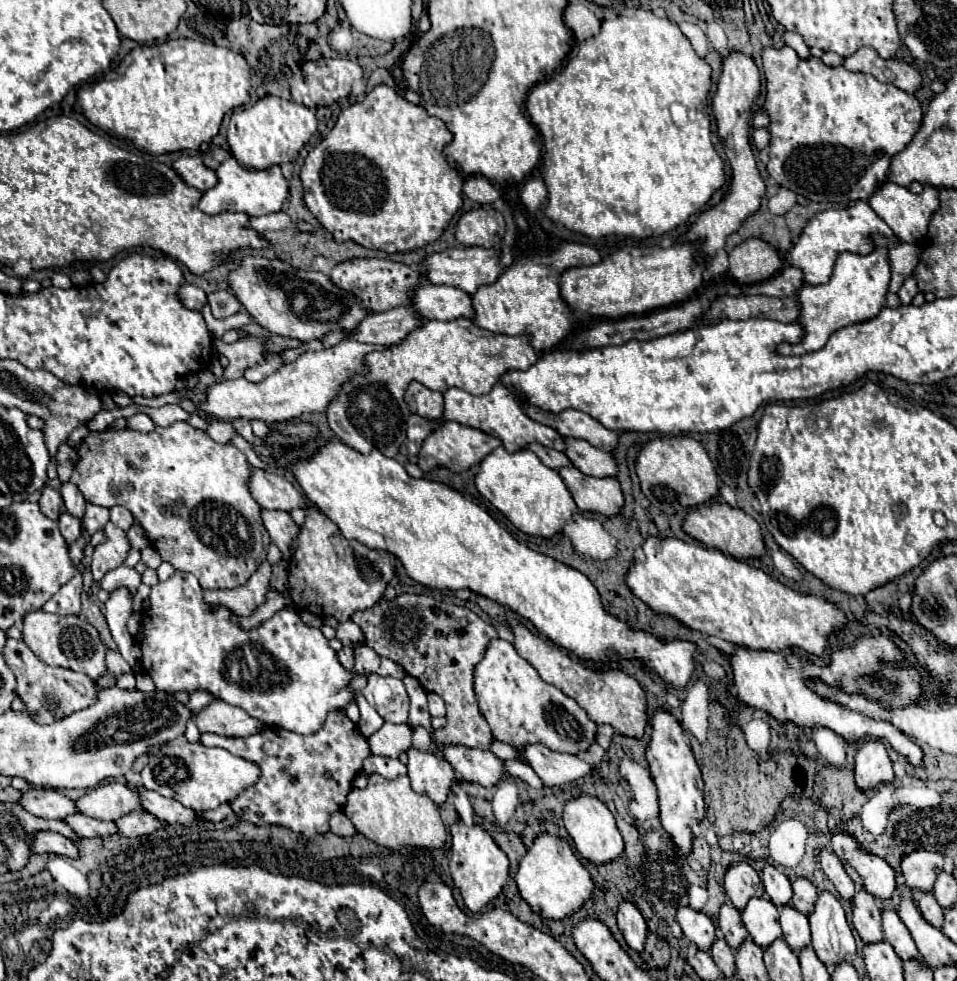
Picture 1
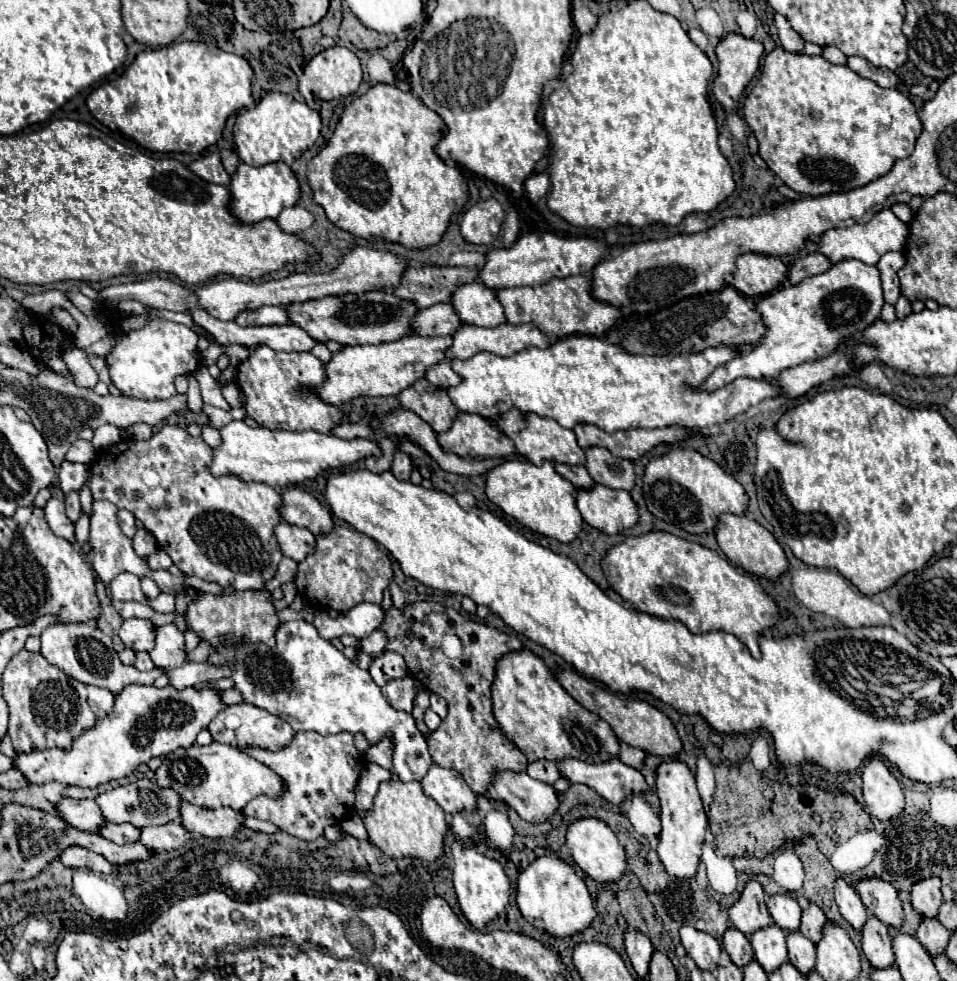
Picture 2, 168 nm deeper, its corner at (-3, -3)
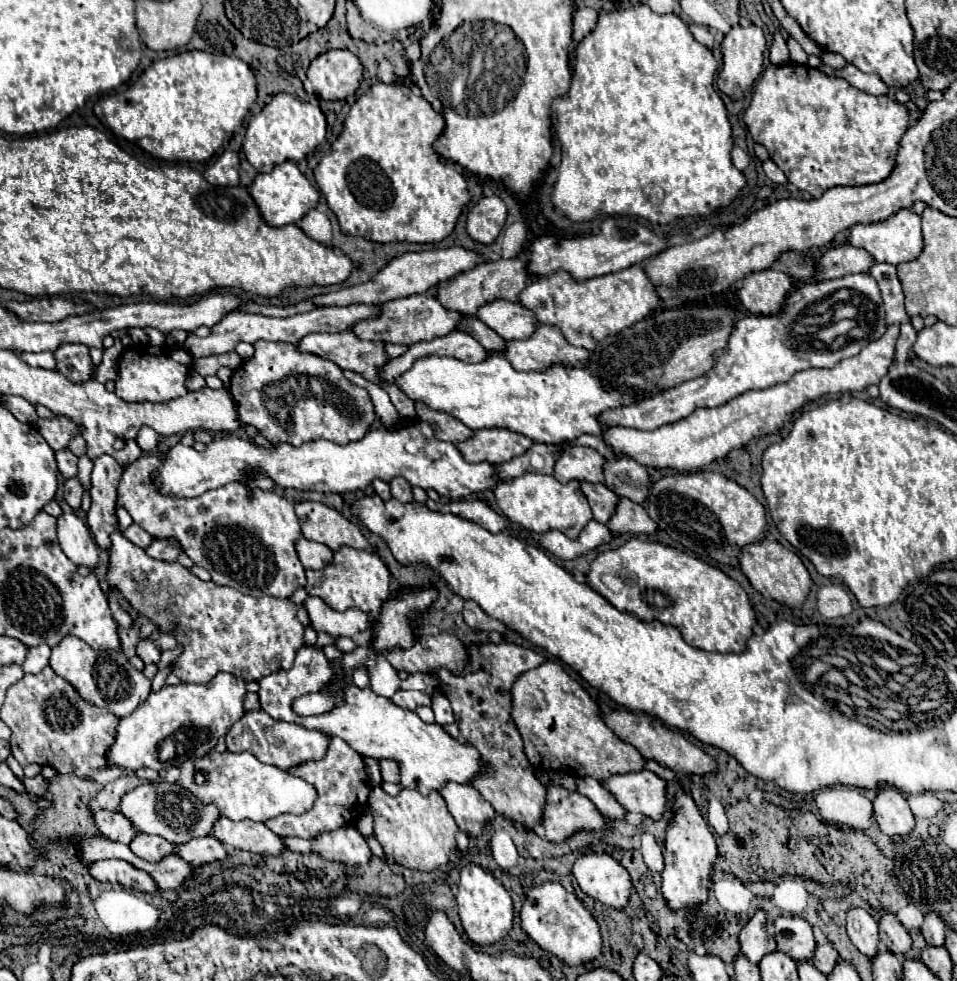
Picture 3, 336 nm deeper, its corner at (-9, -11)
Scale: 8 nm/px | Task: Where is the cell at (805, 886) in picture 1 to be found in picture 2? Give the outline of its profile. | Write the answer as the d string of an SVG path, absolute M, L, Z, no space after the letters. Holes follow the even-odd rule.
M809 904L805 910L803 910L803 916L801 916L801 928L799 928L799 932L805 936L805 938L809 938L811 942L819 942L819 938L821 938L821 928L823 928L823 924L827 922L827 916L825 916L825 912L817 906L817 904Z

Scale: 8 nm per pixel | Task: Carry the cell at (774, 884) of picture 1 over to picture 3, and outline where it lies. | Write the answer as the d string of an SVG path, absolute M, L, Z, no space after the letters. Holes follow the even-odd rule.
M779 916L773 922L777 950L791 956L795 962L811 960L815 954L813 928L801 916Z

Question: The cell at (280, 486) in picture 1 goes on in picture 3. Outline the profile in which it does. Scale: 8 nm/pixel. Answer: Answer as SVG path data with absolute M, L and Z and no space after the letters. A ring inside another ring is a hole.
M299 502L295 504L295 512L305 538L321 542L331 550L349 546L363 552L375 552L369 540L361 534L359 526L341 516L337 510L321 502Z

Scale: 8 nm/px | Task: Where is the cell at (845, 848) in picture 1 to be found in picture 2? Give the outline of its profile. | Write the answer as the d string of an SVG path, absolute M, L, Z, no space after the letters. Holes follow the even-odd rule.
M863 878L855 884L865 908L877 916L881 922L899 928L903 922L903 908L893 884L881 878Z

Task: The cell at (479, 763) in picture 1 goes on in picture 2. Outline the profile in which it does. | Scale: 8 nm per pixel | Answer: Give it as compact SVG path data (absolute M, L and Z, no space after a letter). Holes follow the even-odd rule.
M497 772L491 788L527 822L545 822L559 804L553 786L533 780L527 772Z

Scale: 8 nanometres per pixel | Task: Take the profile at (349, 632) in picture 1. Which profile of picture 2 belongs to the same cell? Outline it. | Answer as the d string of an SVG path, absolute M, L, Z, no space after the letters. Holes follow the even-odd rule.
M373 630L373 634L369 634L367 638L359 638L361 652L369 656L379 656L385 650L385 644L387 644L387 636L381 630Z

